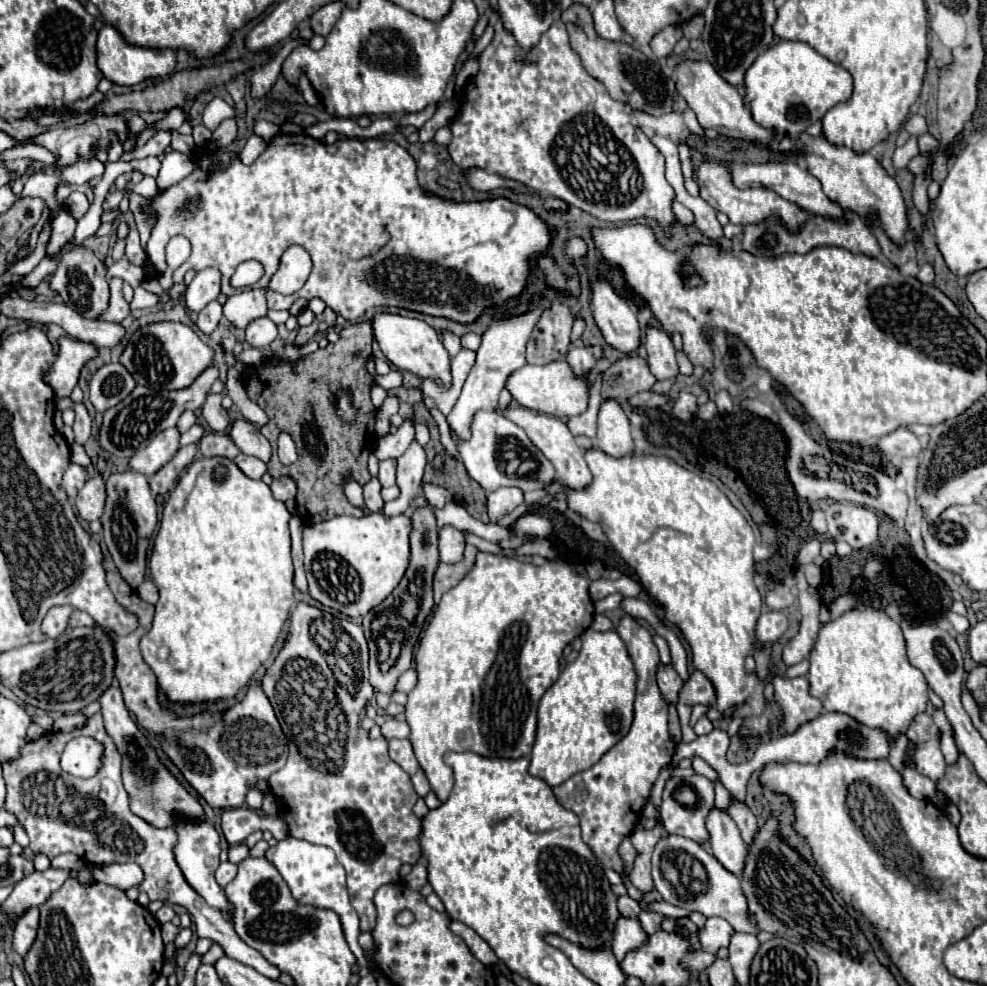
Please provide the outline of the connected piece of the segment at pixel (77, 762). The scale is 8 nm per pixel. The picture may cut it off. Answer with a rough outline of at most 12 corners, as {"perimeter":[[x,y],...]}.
{"perimeter":[[89,736],[65,746],[61,768],[91,778],[103,766],[105,748]]}

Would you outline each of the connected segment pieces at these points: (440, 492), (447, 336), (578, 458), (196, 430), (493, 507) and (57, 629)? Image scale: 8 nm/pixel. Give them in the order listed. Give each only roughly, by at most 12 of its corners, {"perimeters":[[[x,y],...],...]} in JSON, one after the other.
{"perimeters":[[[423,484],[423,498],[437,508],[451,494],[435,484]],[[449,330],[439,332],[445,350],[455,358],[461,350],[459,336]],[[523,406],[497,408],[521,426],[569,488],[591,472],[567,424]],[[201,424],[191,426],[181,436],[181,446],[199,442],[203,436]],[[517,488],[487,494],[487,512],[495,524],[523,502]],[[53,606],[47,612],[43,632],[57,638],[65,632],[71,606]]]}

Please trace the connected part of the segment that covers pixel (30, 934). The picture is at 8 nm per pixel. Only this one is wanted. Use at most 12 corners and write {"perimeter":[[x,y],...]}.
{"perimeter":[[39,910],[15,918],[13,948],[27,954],[39,926]]}

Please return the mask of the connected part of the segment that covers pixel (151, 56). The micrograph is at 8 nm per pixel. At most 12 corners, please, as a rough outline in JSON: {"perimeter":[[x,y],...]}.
{"perimeter":[[113,26],[97,38],[97,66],[107,80],[133,86],[169,76],[175,50],[125,42]]}

